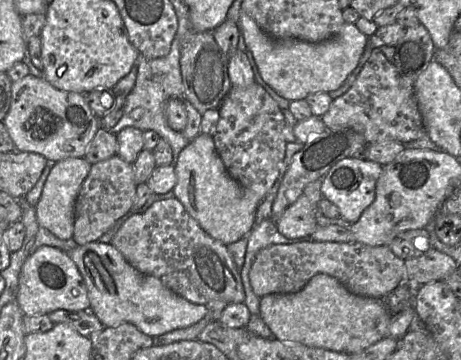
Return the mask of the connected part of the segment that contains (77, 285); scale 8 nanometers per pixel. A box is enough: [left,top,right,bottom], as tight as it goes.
[16,246,90,316]

